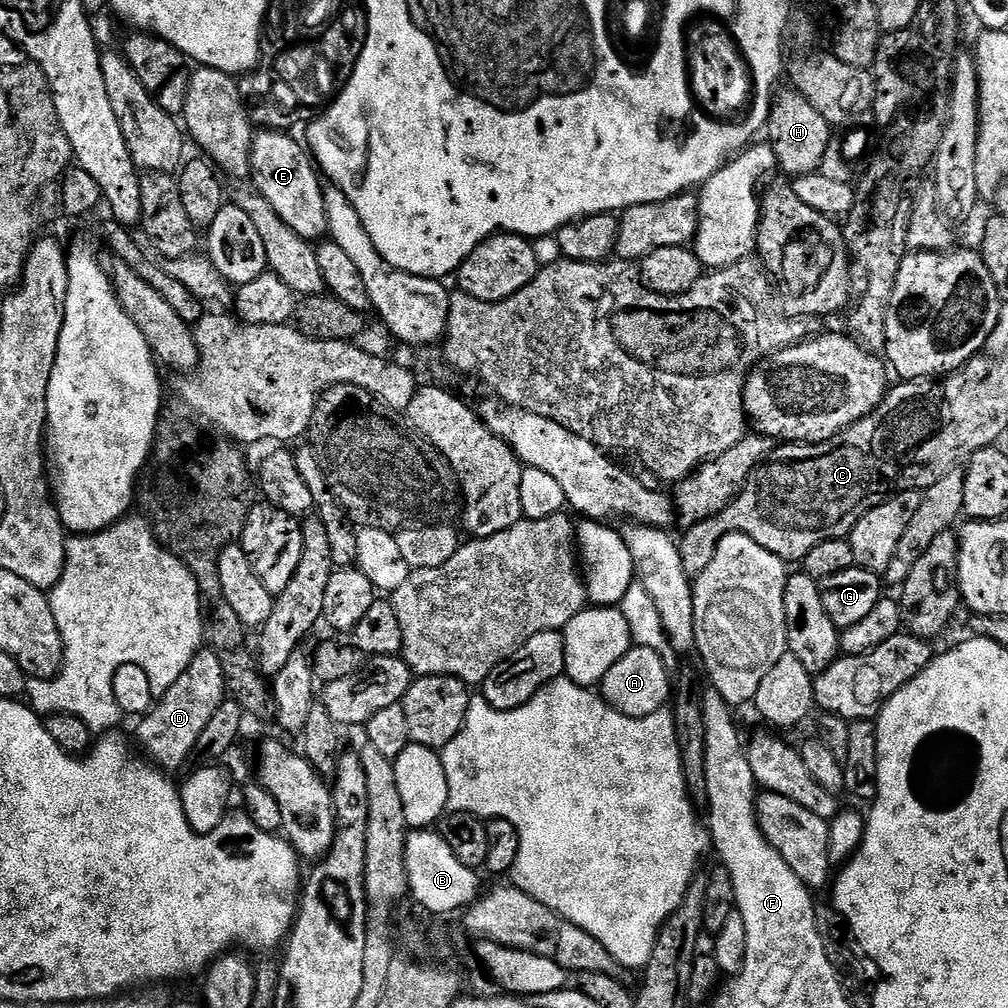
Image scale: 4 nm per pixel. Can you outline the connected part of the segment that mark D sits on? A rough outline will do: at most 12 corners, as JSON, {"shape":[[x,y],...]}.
{"shape":[[204,646],[139,717],[143,755],[164,770],[191,761],[226,699]]}

